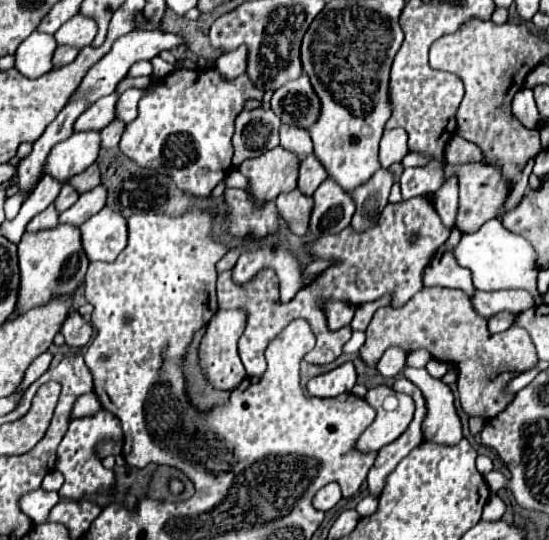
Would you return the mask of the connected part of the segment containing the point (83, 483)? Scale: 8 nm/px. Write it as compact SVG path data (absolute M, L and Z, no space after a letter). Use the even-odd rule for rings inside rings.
M102 409L94 417L82 417L82 419L74 419L70 423L70 427L58 447L58 459L56 459L56 469L66 479L62 489L58 491L60 497L78 501L82 495L110 493L110 489L114 485L114 473L112 473L112 469L106 469L94 453L94 445L104 439L122 439L122 429L118 425L118 419L110 411Z

